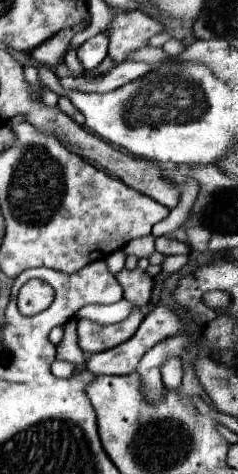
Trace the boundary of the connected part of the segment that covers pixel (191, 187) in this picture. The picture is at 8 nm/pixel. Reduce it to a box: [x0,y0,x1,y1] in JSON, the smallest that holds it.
[153,180,199,238]

